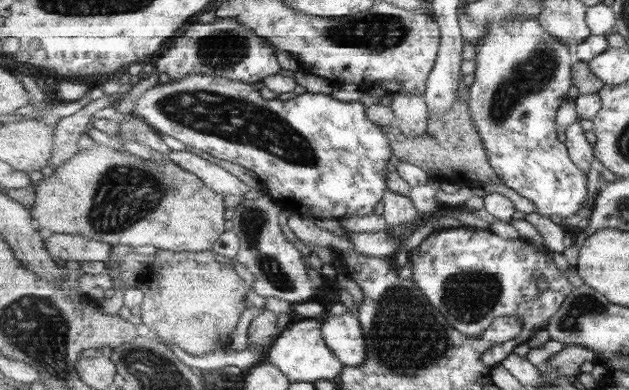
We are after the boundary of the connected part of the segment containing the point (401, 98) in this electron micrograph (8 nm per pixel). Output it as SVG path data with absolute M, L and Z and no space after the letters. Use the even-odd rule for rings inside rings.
M403 92L393 94L391 107L400 121L399 128L407 137L419 137L428 131L430 109L424 96Z

